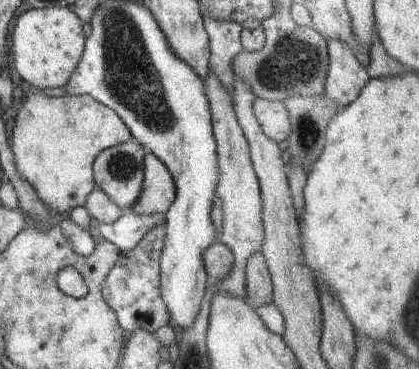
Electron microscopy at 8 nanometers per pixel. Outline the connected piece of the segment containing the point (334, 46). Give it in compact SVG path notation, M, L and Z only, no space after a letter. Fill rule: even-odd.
M327 39L329 68L327 69L325 94L339 103L340 108L356 101L362 87L371 77L362 67L348 43L340 39Z

